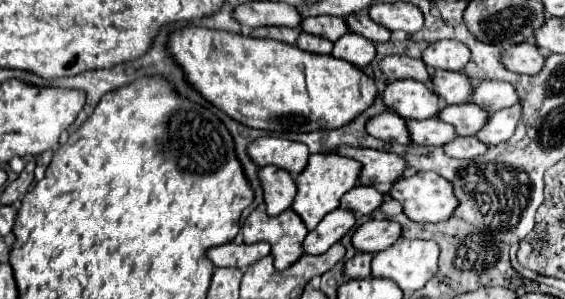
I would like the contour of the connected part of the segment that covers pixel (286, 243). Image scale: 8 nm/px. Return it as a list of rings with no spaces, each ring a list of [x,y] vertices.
[[[259,204],[247,216],[241,232],[243,232],[245,244],[253,244],[253,242],[261,242],[261,240],[269,242],[273,266],[277,270],[285,270],[297,258],[301,258],[301,254],[303,254],[301,244],[307,234],[307,228],[293,210],[285,210],[279,216],[271,218],[265,214],[265,206]]]

